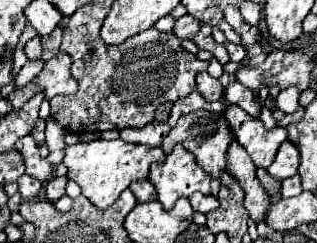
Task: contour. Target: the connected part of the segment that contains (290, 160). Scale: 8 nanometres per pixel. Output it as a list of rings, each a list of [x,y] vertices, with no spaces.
[[[285,140],[277,152],[275,162],[267,168],[267,172],[275,178],[275,180],[285,180],[297,174],[299,168],[299,150],[291,140]]]

